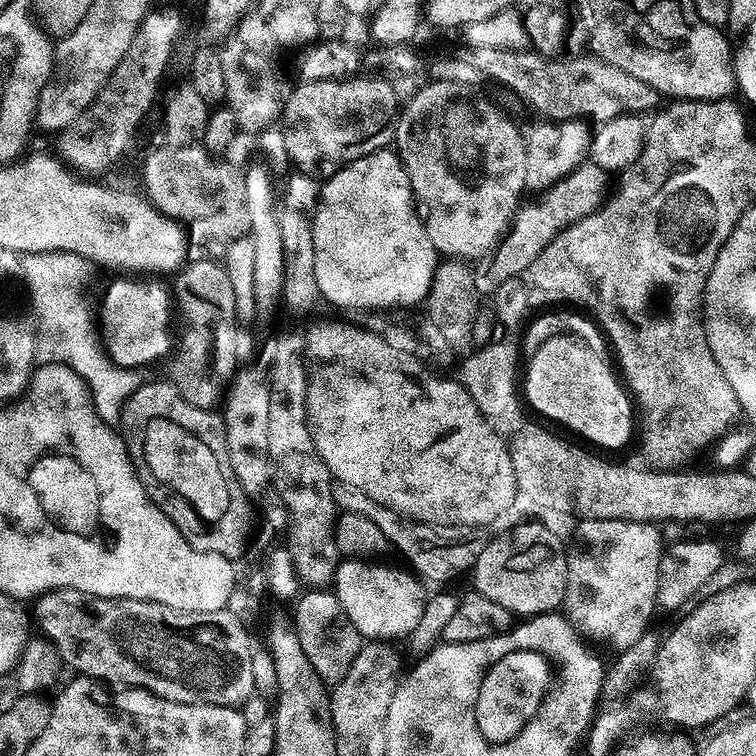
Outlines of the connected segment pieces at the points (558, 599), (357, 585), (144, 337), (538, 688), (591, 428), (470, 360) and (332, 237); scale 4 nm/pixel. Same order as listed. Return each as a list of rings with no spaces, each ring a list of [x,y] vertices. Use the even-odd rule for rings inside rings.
[[[520,524],[509,530],[505,536],[493,535],[488,545],[478,554],[475,564],[470,570],[470,577],[475,591],[486,594],[498,606],[506,606],[513,617],[527,618],[541,616],[547,612],[555,612],[564,603],[566,594],[566,578],[568,577],[568,548],[560,541],[560,536],[552,528],[544,524]]]
[[[344,558],[339,561],[334,577],[334,591],[342,610],[354,622],[361,637],[368,640],[399,641],[399,636],[411,637],[414,626],[418,626],[418,618],[422,618],[422,610],[426,599],[425,585],[407,567],[395,568],[392,564],[375,564],[372,558]]]
[[[116,280],[105,290],[100,316],[98,312],[98,328],[102,333],[102,347],[116,367],[140,370],[143,364],[152,364],[162,359],[168,351],[173,351],[172,332],[168,329],[172,324],[172,306],[174,310],[174,300],[169,289],[167,292],[156,280]]]
[[[515,652],[498,658],[478,686],[478,702],[474,702],[474,718],[480,733],[491,744],[504,744],[514,739],[536,716],[553,687],[553,665],[540,652]]]
[[[573,335],[550,338],[527,361],[528,377],[523,377],[522,392],[528,395],[526,404],[534,411],[541,412],[548,420],[557,420],[564,428],[577,432],[584,440],[597,444],[600,448],[620,448],[632,436],[632,416],[634,420],[634,404],[626,391],[625,385],[618,379],[617,373],[607,364],[605,357],[584,344],[583,340]]]
[[[494,338],[490,343],[473,349],[474,352],[467,356],[458,373],[460,384],[474,399],[474,404],[489,424],[496,428],[501,427],[500,424],[508,424],[512,432],[520,431],[531,424],[522,412],[524,408],[518,393],[518,376],[516,380],[518,358],[521,359],[522,356],[521,346],[520,338]]]
[[[391,147],[379,148],[374,154],[366,154],[362,158],[358,158],[354,162],[350,162],[344,168],[340,168],[335,174],[327,177],[319,185],[318,203],[315,206],[312,219],[313,240],[314,240],[314,277],[317,279],[317,290],[319,295],[336,308],[360,308],[359,310],[369,309],[393,309],[393,308],[409,308],[419,305],[427,296],[430,288],[430,282],[434,276],[434,270],[438,263],[438,253],[434,242],[430,242],[430,234],[426,234],[424,229],[424,221],[418,215],[416,217],[416,208],[418,212],[418,204],[412,195],[412,187],[410,186],[410,178],[406,174],[406,170],[402,166],[399,156]]]

